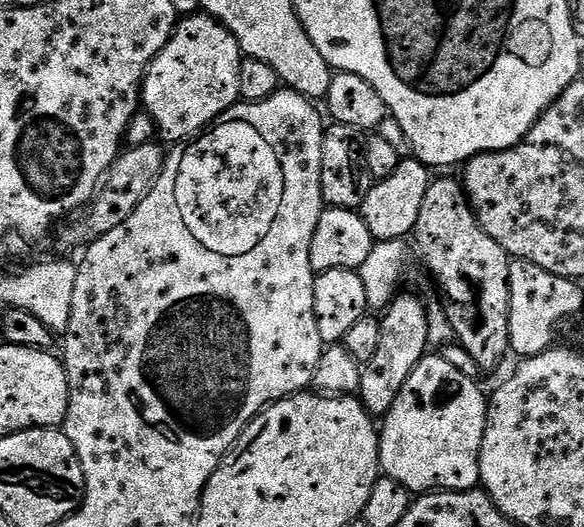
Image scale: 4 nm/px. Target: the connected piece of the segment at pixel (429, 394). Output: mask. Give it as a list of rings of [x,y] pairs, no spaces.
[[[440,355],[423,357],[381,422],[381,472],[414,495],[475,488],[480,481],[480,451],[488,408],[487,394],[482,394],[478,383],[475,378],[460,375]]]

